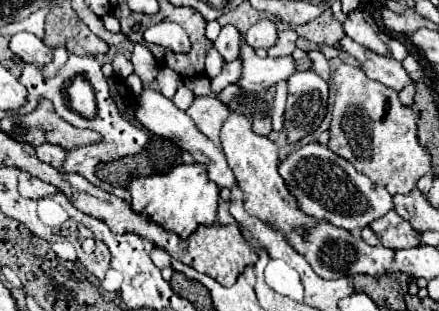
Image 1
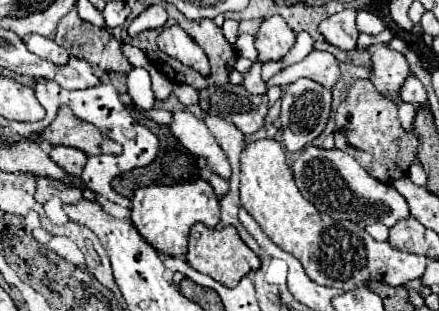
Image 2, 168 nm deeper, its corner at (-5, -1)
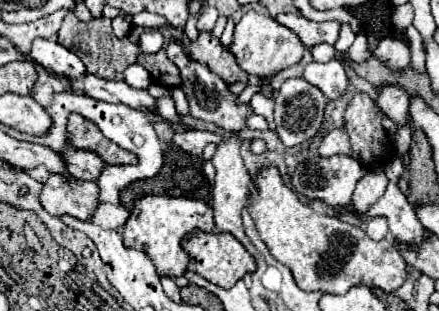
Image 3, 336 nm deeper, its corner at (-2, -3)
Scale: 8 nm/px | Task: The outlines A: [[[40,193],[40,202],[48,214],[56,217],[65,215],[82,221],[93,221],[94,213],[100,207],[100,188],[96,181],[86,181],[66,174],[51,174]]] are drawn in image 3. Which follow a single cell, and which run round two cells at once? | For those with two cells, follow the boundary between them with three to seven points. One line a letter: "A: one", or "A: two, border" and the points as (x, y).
A: one

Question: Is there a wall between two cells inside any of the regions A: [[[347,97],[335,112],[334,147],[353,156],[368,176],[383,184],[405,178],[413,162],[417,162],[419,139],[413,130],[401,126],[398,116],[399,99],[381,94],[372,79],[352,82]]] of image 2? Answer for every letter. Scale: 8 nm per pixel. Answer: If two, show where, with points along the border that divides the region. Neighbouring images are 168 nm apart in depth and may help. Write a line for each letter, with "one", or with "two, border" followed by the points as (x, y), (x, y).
A: one

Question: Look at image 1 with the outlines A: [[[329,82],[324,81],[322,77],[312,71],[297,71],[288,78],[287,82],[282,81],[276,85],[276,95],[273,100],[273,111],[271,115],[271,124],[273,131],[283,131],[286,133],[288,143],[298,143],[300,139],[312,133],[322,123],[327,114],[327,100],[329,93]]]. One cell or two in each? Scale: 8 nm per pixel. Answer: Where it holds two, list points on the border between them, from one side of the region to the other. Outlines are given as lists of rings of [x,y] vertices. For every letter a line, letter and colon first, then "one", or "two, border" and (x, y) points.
A: two, border (287, 82), (287, 95), (282, 116), (283, 130)

